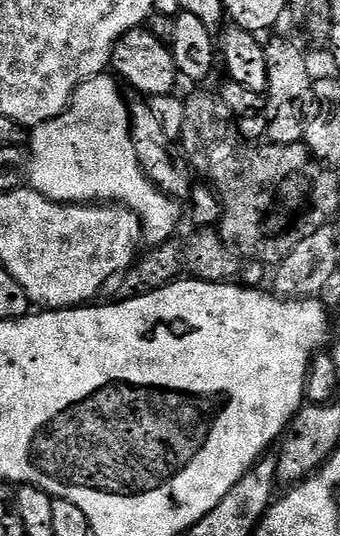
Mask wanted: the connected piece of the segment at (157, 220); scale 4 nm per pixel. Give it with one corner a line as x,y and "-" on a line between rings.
105,72
86,80
72,94
68,106
58,116
46,120
41,126
31,127
26,149
30,155
28,182
31,189
52,202
69,204
119,204
127,206
140,218
145,243
159,244
169,241
180,222
181,203
155,186
140,167
132,143
132,122
128,119
128,102
120,95
121,83

